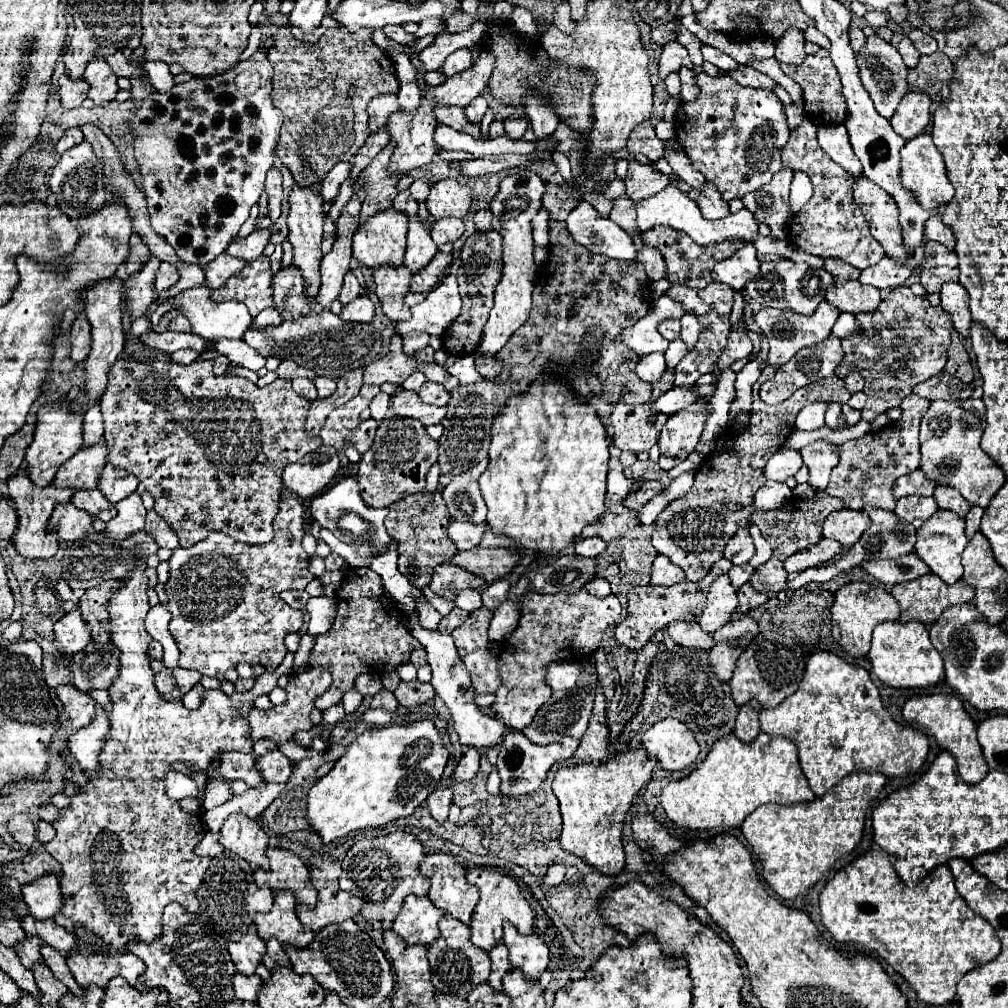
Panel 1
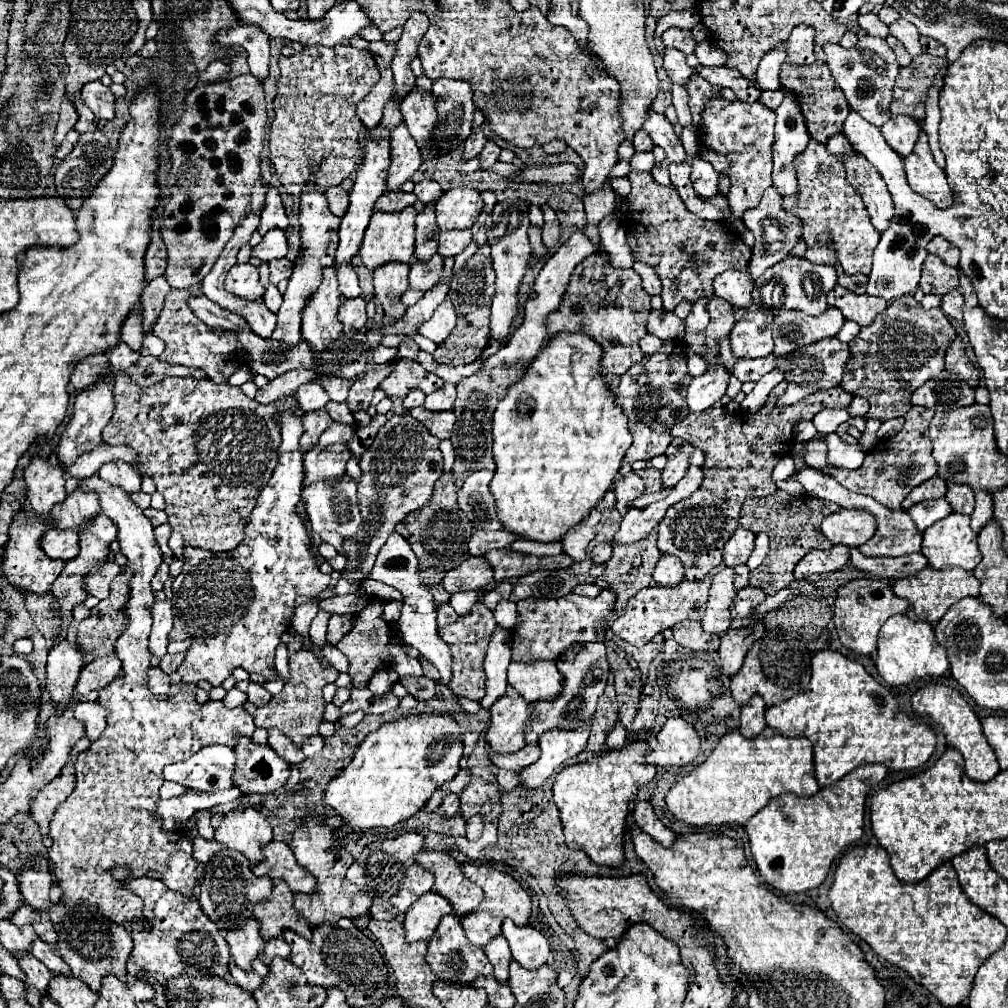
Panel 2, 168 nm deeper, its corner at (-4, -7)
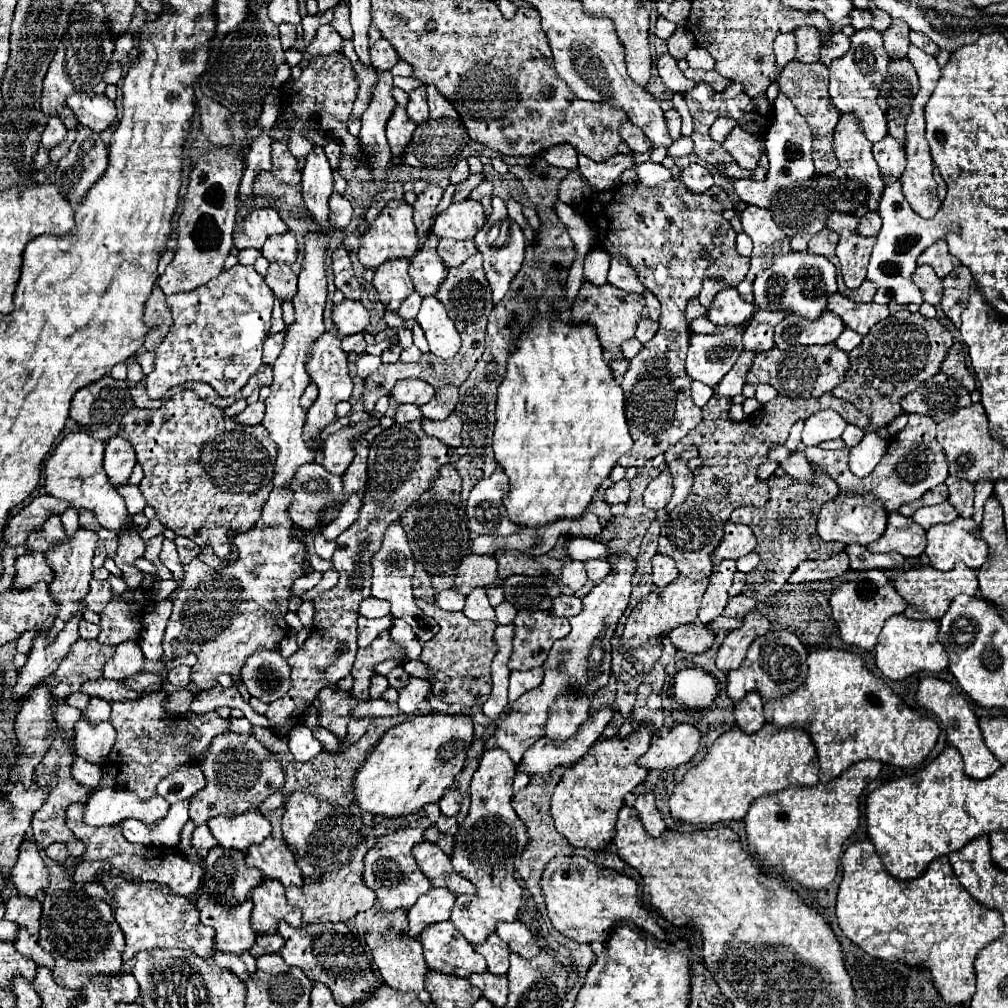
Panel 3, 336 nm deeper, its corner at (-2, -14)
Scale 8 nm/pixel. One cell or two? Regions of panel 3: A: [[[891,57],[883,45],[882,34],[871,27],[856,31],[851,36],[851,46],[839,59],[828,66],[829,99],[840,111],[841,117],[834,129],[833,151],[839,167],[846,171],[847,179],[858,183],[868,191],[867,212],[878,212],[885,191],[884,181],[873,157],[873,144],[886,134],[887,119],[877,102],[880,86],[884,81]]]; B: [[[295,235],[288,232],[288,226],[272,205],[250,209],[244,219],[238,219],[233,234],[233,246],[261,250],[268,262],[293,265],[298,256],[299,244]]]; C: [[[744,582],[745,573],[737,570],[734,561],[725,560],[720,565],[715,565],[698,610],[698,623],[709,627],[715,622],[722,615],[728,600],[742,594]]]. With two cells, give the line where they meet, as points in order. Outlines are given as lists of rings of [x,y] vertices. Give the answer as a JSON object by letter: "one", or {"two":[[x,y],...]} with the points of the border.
{"A":{"two":[[841,114],[848,113],[872,144]]},"B":{"two":[[287,232],[272,234],[263,243],[261,250]]},"C":{"two":[[736,569],[727,590],[730,597]]}}

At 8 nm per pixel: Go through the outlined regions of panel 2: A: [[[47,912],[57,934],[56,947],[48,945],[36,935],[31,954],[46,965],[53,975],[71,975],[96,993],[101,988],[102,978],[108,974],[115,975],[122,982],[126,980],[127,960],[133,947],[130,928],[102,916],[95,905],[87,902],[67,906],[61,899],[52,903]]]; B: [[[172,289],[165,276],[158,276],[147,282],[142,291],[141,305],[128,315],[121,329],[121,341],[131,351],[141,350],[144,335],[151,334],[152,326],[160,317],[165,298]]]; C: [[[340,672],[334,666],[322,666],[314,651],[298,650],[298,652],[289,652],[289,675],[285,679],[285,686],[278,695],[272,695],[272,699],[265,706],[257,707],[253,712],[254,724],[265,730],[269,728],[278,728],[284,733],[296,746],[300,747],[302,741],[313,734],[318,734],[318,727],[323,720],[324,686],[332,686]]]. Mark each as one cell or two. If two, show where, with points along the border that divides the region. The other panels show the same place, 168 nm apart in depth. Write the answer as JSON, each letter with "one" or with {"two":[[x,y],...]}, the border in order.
{"A":{"two":[[55,947],[55,952],[68,966],[71,974]]},"B":{"two":[[140,306],[141,329],[145,334]]},"C":"one"}

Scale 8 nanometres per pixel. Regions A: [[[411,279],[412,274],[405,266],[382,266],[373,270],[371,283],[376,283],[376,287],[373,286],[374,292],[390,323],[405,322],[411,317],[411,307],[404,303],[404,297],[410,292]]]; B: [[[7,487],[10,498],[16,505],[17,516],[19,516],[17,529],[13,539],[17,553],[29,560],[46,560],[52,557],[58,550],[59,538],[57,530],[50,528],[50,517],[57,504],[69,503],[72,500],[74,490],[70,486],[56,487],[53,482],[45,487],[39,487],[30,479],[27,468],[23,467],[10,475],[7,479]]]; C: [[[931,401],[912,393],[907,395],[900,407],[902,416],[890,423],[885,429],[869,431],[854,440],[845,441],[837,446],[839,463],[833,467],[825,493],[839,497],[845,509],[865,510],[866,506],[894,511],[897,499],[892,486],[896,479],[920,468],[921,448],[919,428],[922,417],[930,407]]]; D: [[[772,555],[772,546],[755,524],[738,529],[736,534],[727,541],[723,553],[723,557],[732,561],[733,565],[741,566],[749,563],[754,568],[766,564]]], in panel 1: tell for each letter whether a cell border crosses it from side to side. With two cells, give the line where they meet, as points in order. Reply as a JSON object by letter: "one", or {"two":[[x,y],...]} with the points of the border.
{"A":"one","B":"one","C":"one","D":{"two":[[749,526],[748,531],[755,547],[755,552],[749,559],[749,562]]}}

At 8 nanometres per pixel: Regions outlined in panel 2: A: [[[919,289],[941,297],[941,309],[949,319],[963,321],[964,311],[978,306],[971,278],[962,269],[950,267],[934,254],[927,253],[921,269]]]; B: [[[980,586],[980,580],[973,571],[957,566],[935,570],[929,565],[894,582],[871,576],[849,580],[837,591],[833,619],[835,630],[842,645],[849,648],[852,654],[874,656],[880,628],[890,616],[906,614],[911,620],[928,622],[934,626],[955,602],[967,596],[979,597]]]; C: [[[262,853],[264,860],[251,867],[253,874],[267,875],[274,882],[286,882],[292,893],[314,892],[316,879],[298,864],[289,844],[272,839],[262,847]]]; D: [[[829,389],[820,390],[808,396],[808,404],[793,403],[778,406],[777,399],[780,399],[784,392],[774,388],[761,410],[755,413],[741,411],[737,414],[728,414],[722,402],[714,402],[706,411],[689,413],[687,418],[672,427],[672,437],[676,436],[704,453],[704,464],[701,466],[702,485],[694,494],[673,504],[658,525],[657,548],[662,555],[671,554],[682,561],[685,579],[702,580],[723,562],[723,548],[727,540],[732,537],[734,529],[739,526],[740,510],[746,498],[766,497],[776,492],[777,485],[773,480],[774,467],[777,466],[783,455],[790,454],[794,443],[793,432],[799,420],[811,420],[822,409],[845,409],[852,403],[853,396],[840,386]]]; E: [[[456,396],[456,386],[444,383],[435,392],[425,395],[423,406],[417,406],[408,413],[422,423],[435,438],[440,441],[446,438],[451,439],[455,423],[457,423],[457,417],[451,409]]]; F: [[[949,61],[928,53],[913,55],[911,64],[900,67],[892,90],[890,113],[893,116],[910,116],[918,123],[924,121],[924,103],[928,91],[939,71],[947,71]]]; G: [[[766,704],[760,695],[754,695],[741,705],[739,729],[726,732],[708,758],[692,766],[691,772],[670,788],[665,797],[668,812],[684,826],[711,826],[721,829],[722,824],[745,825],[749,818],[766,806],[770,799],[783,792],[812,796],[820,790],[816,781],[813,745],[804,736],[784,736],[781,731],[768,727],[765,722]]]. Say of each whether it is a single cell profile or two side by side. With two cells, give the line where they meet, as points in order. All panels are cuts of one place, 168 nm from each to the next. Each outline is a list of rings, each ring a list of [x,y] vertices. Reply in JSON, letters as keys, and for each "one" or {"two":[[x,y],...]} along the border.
{"A":{"two":[[959,269],[957,285],[940,296]]},"B":{"two":[[892,582],[892,591],[896,595],[903,597],[908,603],[905,613]]},"C":"one","D":"one","E":{"two":[[423,407],[433,410],[450,409]]},"F":"one","G":{"two":[[767,725],[753,737],[746,737],[739,729]]}}

